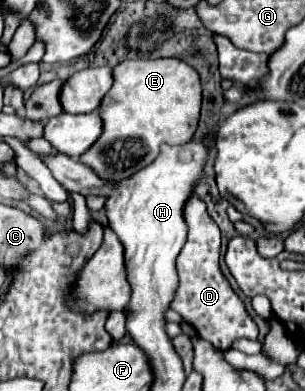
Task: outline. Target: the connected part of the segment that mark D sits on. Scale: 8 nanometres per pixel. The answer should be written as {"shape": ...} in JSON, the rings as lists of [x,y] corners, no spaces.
{"shape":[[[193,194],[189,202],[185,202],[185,222],[187,222],[187,240],[177,258],[179,272],[179,288],[175,300],[171,304],[195,330],[201,338],[209,340],[217,350],[229,350],[231,344],[239,338],[257,338],[257,324],[251,320],[239,296],[229,286],[227,278],[219,268],[219,252],[221,252],[221,234],[219,226],[207,214],[205,202]]]}

